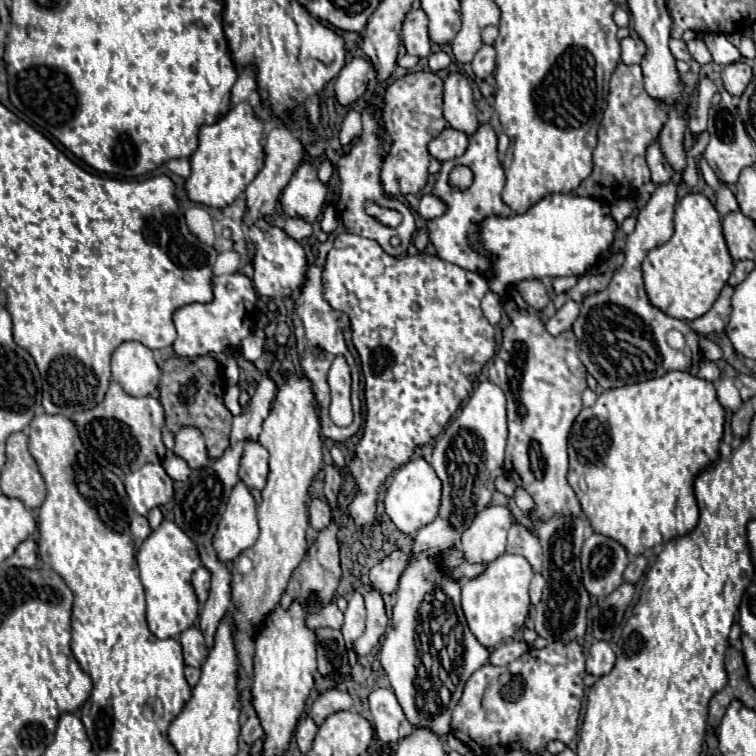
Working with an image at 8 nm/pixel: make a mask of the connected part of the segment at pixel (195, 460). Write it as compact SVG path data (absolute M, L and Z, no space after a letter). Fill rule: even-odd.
M182 428L176 434L174 454L182 456L190 464L190 468L202 468L210 460L204 448L204 436L198 428Z

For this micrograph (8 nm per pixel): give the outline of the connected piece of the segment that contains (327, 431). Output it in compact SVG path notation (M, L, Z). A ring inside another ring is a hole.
M306 274L306 282L302 286L300 296L295 300L294 316L294 336L298 340L298 354L300 354L300 364L304 370L304 376L308 376L314 384L314 392L316 392L316 400L320 404L320 422L322 422L322 434L326 438L330 438L332 442L344 442L350 436L354 436L362 424L362 416L360 416L360 396L358 396L358 388L360 387L360 368L352 354L346 348L344 342L344 328L350 326L350 320L344 312L336 312L324 298L322 298L322 280L316 276L316 280L312 278L312 274ZM344 354L351 371L351 388L352 388L352 408L354 408L354 422L348 428L338 428L334 422L330 422L328 416L328 406L330 406L330 388L328 388L328 370L332 360Z

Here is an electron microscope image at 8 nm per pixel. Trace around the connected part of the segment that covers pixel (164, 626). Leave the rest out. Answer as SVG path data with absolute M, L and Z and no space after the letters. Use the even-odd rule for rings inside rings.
M164 520L140 546L136 556L140 580L146 592L146 618L156 638L174 638L198 618L198 598L192 588L192 574L202 564L196 544L170 520Z

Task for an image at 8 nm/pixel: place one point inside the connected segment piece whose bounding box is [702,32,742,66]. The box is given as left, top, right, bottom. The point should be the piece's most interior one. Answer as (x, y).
(723, 52)

